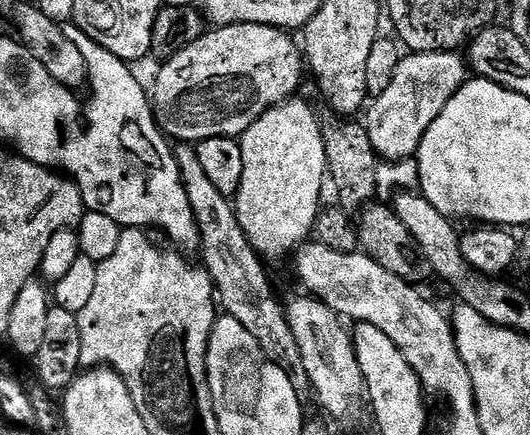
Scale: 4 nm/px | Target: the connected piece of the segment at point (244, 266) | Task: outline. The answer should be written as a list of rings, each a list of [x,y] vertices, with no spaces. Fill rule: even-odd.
[[[178,143],[173,146],[174,158],[182,176],[182,182],[188,195],[188,203],[192,203],[192,215],[198,224],[198,240],[200,242],[201,264],[210,278],[214,280],[217,300],[225,312],[236,323],[241,323],[252,334],[252,339],[260,343],[260,347],[288,375],[296,397],[304,405],[313,402],[313,387],[304,371],[304,355],[300,355],[300,347],[296,347],[296,335],[292,335],[292,327],[288,327],[286,306],[274,294],[274,285],[266,274],[263,258],[252,247],[252,243],[244,235],[238,222],[238,210],[231,198],[220,195],[218,188],[208,179],[204,166],[198,158],[198,150],[193,144]]]

